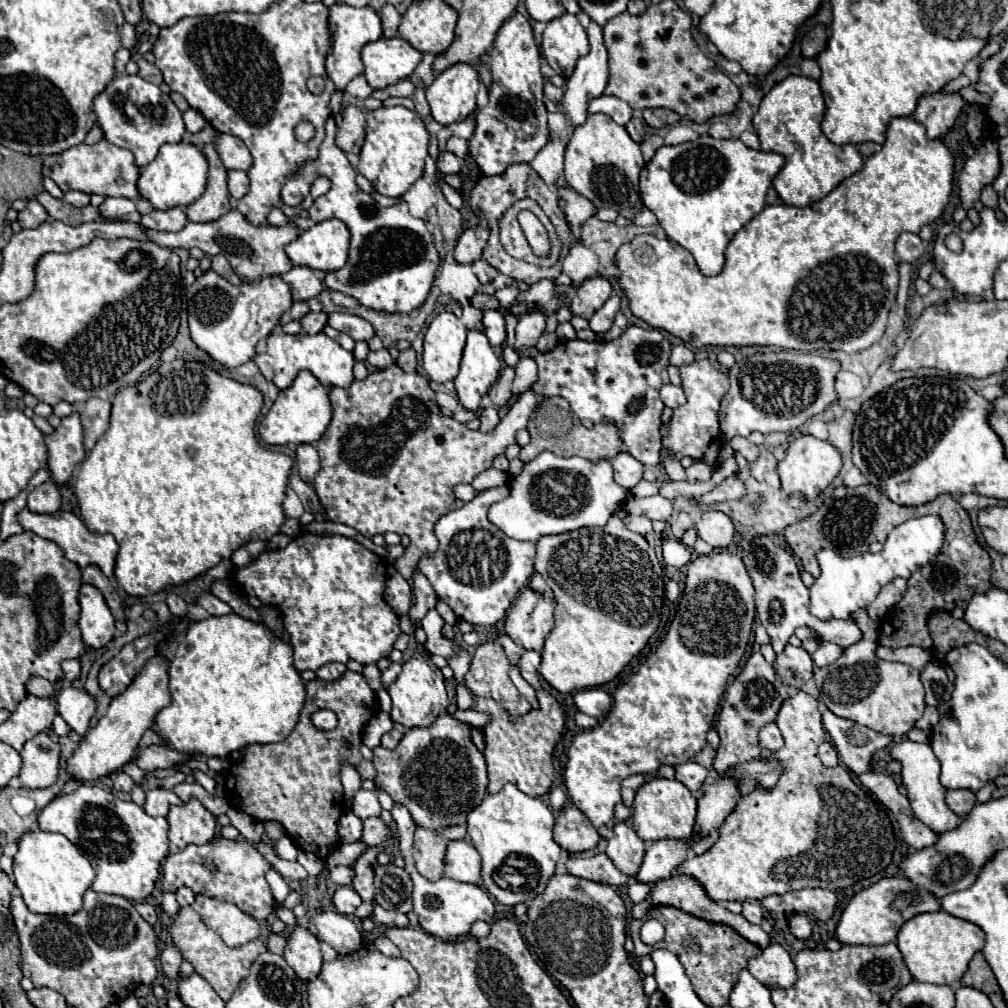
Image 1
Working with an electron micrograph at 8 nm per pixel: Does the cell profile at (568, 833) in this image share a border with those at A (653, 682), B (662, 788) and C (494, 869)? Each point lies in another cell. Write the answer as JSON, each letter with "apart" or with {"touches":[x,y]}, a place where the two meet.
{"A":{"touches":[583,814]},"B":"apart","C":{"touches":[552,833]}}

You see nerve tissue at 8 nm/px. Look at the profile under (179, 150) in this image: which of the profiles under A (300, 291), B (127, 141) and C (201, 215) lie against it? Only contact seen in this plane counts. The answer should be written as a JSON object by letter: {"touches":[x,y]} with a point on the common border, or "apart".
{"A":"apart","B":{"touches":[158,151]},"C":{"touches":[206,181]}}

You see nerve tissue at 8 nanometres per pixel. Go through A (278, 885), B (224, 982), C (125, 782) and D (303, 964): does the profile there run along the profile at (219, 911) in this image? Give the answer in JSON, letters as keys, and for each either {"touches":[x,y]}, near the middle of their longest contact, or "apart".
{"A":"apart","B":{"touches":[216,932]},"C":"apart","D":"apart"}

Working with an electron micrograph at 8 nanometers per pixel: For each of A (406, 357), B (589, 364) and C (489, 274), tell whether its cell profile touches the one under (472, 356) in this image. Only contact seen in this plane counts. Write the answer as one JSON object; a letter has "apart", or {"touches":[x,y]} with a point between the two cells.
{"A":"apart","B":"apart","C":"apart"}

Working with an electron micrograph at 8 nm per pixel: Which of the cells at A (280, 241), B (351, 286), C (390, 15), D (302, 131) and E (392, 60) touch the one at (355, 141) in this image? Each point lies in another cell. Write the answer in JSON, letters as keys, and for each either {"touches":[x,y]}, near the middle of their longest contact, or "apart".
{"A":"apart","B":{"touches":[335,139]},"C":"apart","D":"apart","E":"apart"}

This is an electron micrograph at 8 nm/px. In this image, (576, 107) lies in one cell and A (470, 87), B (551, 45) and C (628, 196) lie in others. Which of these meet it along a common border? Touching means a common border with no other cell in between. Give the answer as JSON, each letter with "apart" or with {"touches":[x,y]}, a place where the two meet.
{"A":"apart","B":{"touches":[585,54]},"C":{"touches":[583,122]}}

